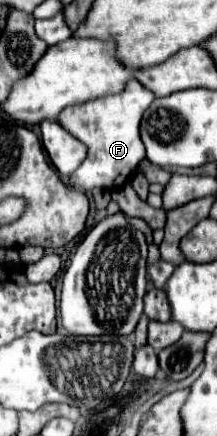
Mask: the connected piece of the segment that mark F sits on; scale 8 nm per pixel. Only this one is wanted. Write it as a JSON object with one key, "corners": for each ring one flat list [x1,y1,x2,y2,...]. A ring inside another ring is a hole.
{"corners":[[130,79,126,91,110,97,100,97,94,101,86,101,80,105,66,107,58,121,66,131,70,131,76,139,80,139,88,147,88,155,84,163,68,177,70,187,90,193,92,189,116,189,124,187,140,161,144,159,144,143,140,139,140,121,154,101,154,93,146,89,138,79]]}

